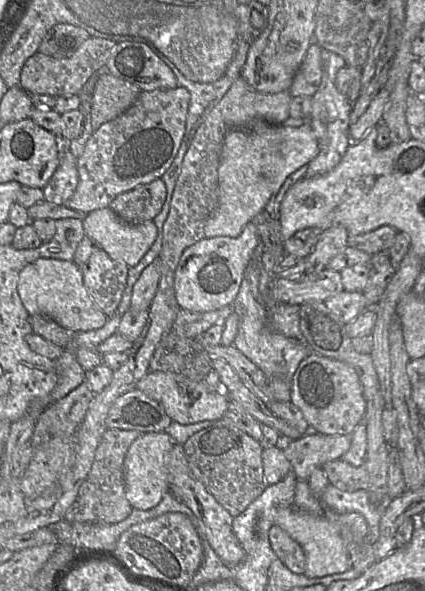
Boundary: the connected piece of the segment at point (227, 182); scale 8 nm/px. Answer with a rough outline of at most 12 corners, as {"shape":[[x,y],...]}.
{"shape":[[311,125],[229,131],[204,238],[237,238],[318,154]]}

